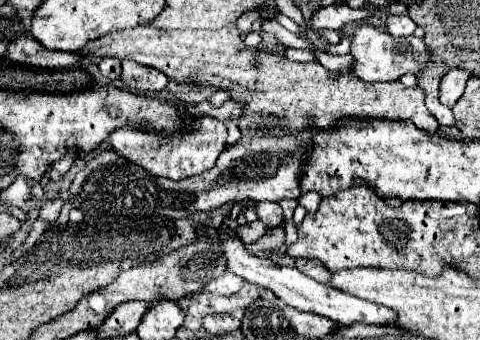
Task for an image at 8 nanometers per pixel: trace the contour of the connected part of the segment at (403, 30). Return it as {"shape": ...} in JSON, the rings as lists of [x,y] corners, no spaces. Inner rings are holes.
{"shape":[[[387,16],[387,28],[393,36],[409,36],[415,30],[415,22],[409,16]]]}

